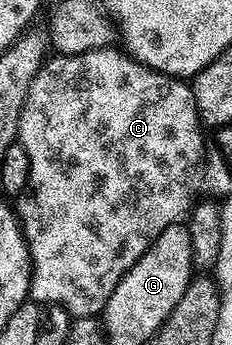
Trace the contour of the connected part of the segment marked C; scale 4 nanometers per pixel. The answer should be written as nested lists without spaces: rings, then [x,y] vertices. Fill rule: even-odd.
[[[106,46],[100,48],[98,51],[84,52],[79,55],[62,55],[58,53],[53,57],[47,58],[46,62],[42,64],[40,73],[36,73],[36,77],[32,81],[32,89],[24,101],[24,109],[20,113],[20,125],[18,126],[18,142],[24,145],[24,149],[28,153],[28,161],[30,162],[28,185],[16,199],[16,214],[19,223],[22,225],[22,235],[26,238],[26,247],[30,250],[29,298],[39,305],[63,307],[74,319],[101,316],[108,305],[108,297],[112,297],[112,291],[116,289],[116,285],[124,277],[124,273],[128,269],[132,269],[132,265],[136,265],[136,261],[140,261],[140,257],[155,243],[160,237],[160,233],[164,233],[164,229],[168,229],[168,225],[172,225],[173,223],[187,218],[188,212],[196,199],[196,196],[194,196],[194,179],[196,183],[206,154],[207,136],[204,134],[204,124],[196,109],[196,97],[194,96],[193,86],[191,86],[189,82],[183,81],[181,78],[172,75],[161,75],[159,71],[154,71],[151,67],[145,67],[143,63],[138,63],[135,59],[131,59],[129,55],[123,53],[121,50],[118,50],[119,52],[114,50],[115,48],[113,46]]]

